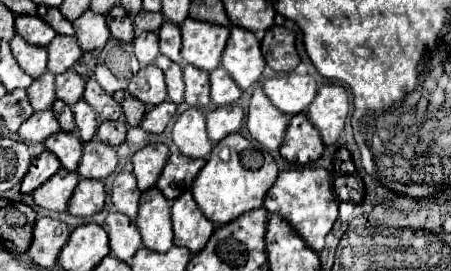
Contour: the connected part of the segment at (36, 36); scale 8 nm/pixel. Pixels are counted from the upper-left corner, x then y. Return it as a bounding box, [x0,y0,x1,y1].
[16,16,56,46]

